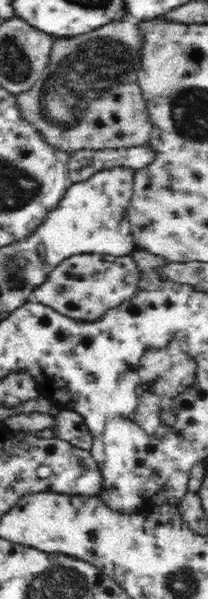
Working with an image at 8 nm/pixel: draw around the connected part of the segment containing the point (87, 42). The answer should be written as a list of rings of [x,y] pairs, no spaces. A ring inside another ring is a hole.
[[[125,18],[111,20],[85,33],[55,36],[47,68],[30,90],[17,95],[23,118],[30,120],[48,143],[66,152],[146,145],[153,125],[138,83],[143,46],[144,30],[140,22]]]

